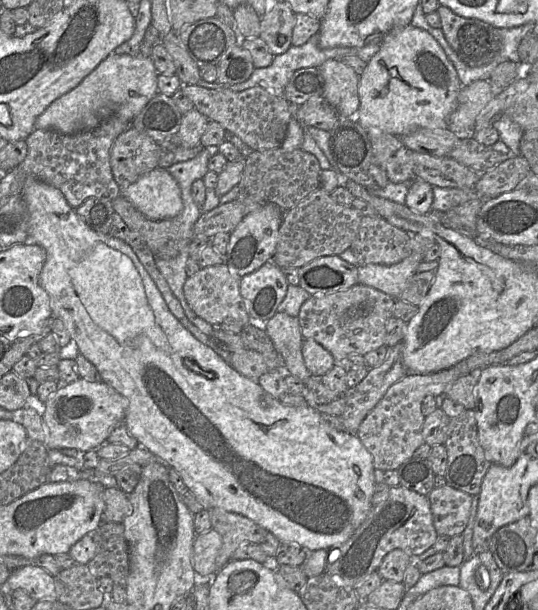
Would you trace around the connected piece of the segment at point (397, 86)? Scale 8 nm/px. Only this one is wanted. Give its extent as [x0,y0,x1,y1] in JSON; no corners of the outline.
[358,24,462,137]

